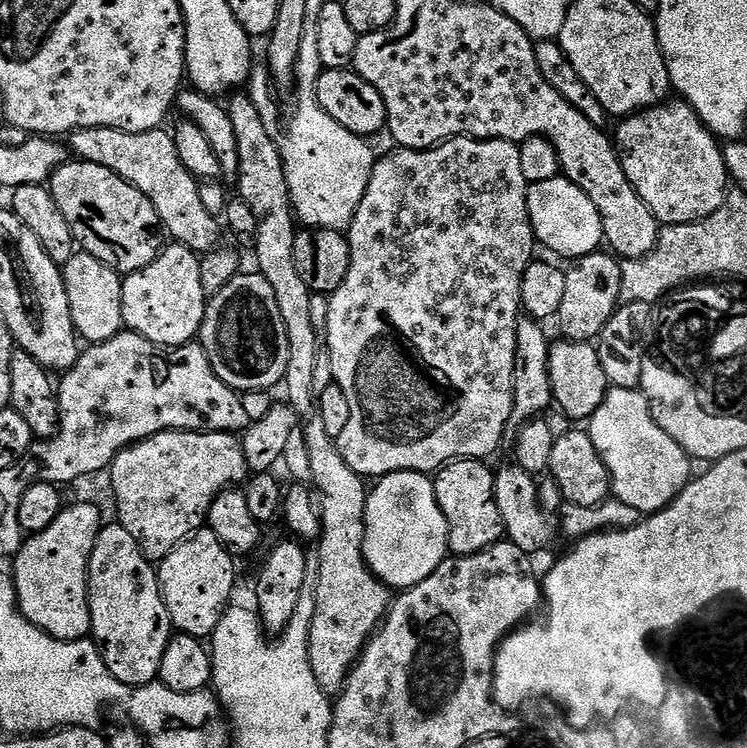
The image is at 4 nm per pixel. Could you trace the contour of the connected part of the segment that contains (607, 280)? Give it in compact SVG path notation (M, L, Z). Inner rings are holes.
M597 250L588 256L581 256L567 269L566 291L562 297L558 317L559 335L563 339L574 342L592 342L599 338L606 322L610 322L610 318L616 313L621 303L622 270L620 265L621 261L615 255L604 250Z

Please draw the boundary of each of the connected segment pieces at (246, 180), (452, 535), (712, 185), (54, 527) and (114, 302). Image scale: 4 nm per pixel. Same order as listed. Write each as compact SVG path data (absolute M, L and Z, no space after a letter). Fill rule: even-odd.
M232 94L227 97L226 107L230 114L230 123L234 126L234 134L238 134L238 179L235 181L239 199L246 201L254 216L258 218L258 230L254 241L256 248L256 264L259 275L270 282L274 290L274 298L278 298L278 310L282 314L282 322L286 322L286 338L290 342L290 358L286 366L283 387L288 387L287 403L296 409L301 417L308 416L318 408L318 383L316 371L322 364L322 336L314 330L314 321L310 319L310 302L313 292L302 282L302 274L298 274L294 242L298 231L298 221L292 211L292 195L286 182L286 170L280 157L280 147L276 145L276 136L262 122L262 114L258 114L258 106L254 106L252 97L247 94Z
M483 459L453 460L452 463L444 465L435 473L434 483L436 485L436 497L438 506L444 511L446 526L448 527L448 550L452 556L469 556L478 554L490 546L501 543L505 539L504 523L502 514L498 508L498 502L494 496L495 471L487 468Z
M669 98L663 104L623 117L617 124L620 125L614 131L614 143L622 162L622 170L626 170L630 186L638 190L638 198L642 198L646 206L650 206L654 218L661 225L693 224L702 218L710 218L710 214L714 214L714 210L721 208L728 199L730 177L721 141L712 135L702 118L685 100Z
M96 504L62 508L46 530L33 532L21 543L10 575L16 586L20 613L38 630L59 640L83 640L92 631L88 605L88 563L102 527Z
M78 250L70 258L70 262L62 265L66 298L70 302L70 314L76 327L77 337L88 344L101 344L114 338L124 328L122 318L122 286L121 273L115 268L106 266L106 262L98 262L89 252Z

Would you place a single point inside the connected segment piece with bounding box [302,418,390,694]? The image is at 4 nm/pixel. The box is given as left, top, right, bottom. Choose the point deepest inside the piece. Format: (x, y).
(351, 602)

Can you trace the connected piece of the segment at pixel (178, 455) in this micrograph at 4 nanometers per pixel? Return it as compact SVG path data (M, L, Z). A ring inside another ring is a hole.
M159 432L150 438L146 438L142 442L132 444L129 448L123 448L121 452L114 458L110 469L112 475L112 492L116 495L116 512L118 515L118 523L126 530L130 530L130 534L134 537L134 542L138 542L138 546L142 550L142 554L150 561L159 562L168 557L173 550L188 539L194 533L201 531L207 525L208 511L214 502L214 498L218 498L218 494L232 486L240 486L247 481L250 473L248 471L248 462L244 453L244 442L239 435L230 432Z

